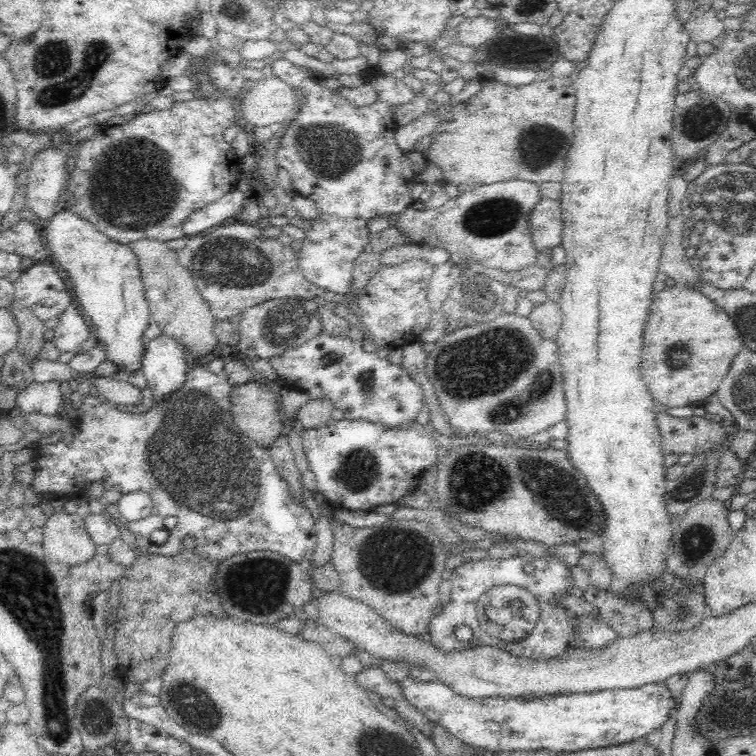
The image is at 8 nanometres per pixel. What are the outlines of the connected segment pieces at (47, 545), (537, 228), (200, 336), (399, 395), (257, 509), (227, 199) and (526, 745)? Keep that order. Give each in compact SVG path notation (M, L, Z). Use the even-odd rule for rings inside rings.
M76 512L52 513L43 530L43 552L51 562L82 565L98 553L97 545L87 532L85 520Z
M541 198L530 212L528 229L532 235L532 243L539 251L552 249L562 242L562 207L559 200Z
M141 238L128 245L138 259L151 320L158 324L164 336L174 338L192 356L202 358L210 354L219 344L214 333L215 318L209 304L198 292L192 274L178 262L177 251L168 247L166 241L154 238Z
M324 330L296 348L289 348L284 353L270 357L269 363L287 386L298 387L310 395L310 399L328 398L334 408L344 412L343 418L366 420L380 425L405 427L414 422L422 408L425 398L423 388L401 366L392 364L387 358L380 358L376 353L364 351L359 340L349 337L330 336Z
M196 365L187 368L185 374L186 380L183 382L178 390L174 390L170 394L167 394L160 402L154 403L152 407L146 412L140 412L140 414L123 411L121 407L112 406L110 403L101 403L96 397L92 395L85 396L82 400L81 417L75 421L75 426L80 429L78 434L75 434L71 442L66 442L66 438L60 439L54 444L40 445L34 451L32 459L36 463L36 470L34 471L33 488L42 498L67 498L76 499L82 502L86 499L85 486L90 482L101 482L105 490L116 490L122 492L122 494L128 494L129 492L142 491L148 493L152 497L152 514L149 514L147 518L138 521L128 521L122 517L119 511L117 503L109 504L105 506L105 512L112 514L112 517L118 519L120 526L128 529L130 533L134 534L136 539L137 549L142 550L145 554L162 555L162 556L175 556L181 552L183 546L184 536L194 538L196 540L196 554L206 557L208 561L212 563L222 562L228 558L232 558L234 554L246 554L248 552L254 552L256 550L266 550L268 552L276 552L278 555L284 556L293 562L307 565L313 560L313 553L317 546L317 529L315 521L304 503L298 503L294 497L292 497L292 491L288 487L288 482L282 478L282 475L278 473L272 459L270 458L268 448L260 447L254 443L251 438L248 438L240 429L236 427L230 414L230 394L234 385L228 382L228 377L224 371L220 374L212 373L206 365ZM173 516L178 519L177 526L169 531L170 536L168 540L161 546L153 544L150 541L150 535L156 530L163 530L163 521L165 518Z
M235 189L222 196L216 203L194 210L182 223L184 235L188 238L206 233L212 227L236 220L247 198L248 195Z
M406 677L398 685L404 698L428 720L442 725L463 743L492 752L546 749L564 754L628 743L671 723L676 704L664 682L638 688L542 695L534 699L505 696L471 699L456 694L436 678L420 681Z

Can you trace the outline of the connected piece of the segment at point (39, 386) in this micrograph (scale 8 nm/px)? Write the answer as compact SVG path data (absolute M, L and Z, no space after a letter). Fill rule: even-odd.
M31 382L25 389L17 392L16 408L25 414L40 412L40 414L56 415L62 402L60 382Z

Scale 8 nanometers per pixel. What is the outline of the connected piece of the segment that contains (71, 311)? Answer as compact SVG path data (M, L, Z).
M73 302L62 314L60 314L58 326L55 328L55 336L52 343L56 349L62 352L80 352L79 347L85 342L93 340L92 331L88 328L88 322L84 321L80 308Z

